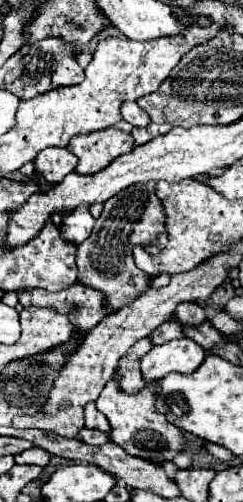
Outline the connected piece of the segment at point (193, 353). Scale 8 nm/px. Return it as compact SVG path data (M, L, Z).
M181 337L153 347L141 357L141 375L145 383L153 383L167 373L193 373L205 359L205 349L195 341Z

